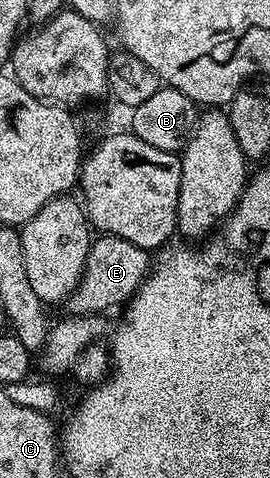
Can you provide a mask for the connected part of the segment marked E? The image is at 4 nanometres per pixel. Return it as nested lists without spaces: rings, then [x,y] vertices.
[[[96,236],[91,243],[91,254],[87,256],[87,268],[83,271],[83,277],[65,302],[66,312],[85,317],[106,314],[106,309],[111,309],[114,305],[122,306],[143,286],[152,265],[148,250],[120,237]]]

